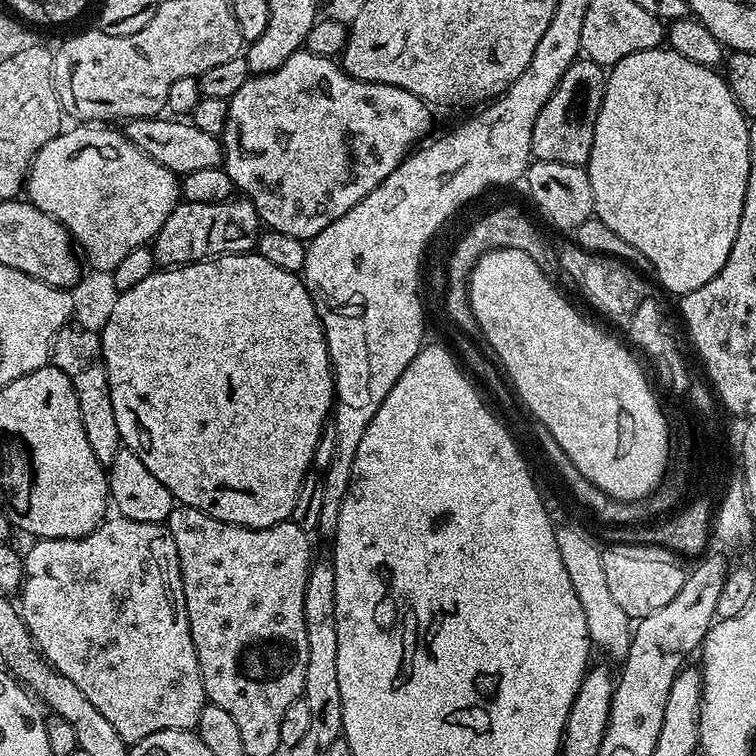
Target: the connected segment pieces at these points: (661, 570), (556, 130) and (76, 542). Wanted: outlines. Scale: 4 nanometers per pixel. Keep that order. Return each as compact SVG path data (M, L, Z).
M617 542L609 548L601 547L600 557L610 595L633 621L646 618L646 614L654 614L654 610L669 604L678 590L682 590L686 568L680 565L683 564L681 557L662 546Z
M577 58L562 74L562 82L546 98L538 122L534 122L532 154L537 160L562 162L577 166L587 165L590 150L594 146L594 126L598 122L598 110L602 106L606 72L601 65L587 58Z
M119 514L113 515L113 517L113 520L112 517L106 518L94 531L82 538L37 539L32 542L28 548L28 553L25 551L22 556L24 581L21 582L18 593L18 611L24 620L24 625L28 627L32 641L39 648L41 656L57 672L70 678L70 682L74 682L74 686L78 686L78 690L82 690L82 693L86 694L86 698L90 702L94 702L94 707L109 720L110 726L114 726L114 730L118 730L118 734L122 734L124 743L131 746L137 744L142 738L146 738L150 734L158 734L162 730L170 730L171 728L195 729L200 711L205 706L206 697L188 625L184 583L180 577L180 563L174 546L174 538L164 524L134 522Z

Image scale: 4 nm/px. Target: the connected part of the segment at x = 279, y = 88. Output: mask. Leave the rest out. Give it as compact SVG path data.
M307 50L290 54L290 58L286 58L273 72L249 75L248 80L242 82L238 94L231 96L226 103L228 117L222 133L224 172L232 179L233 185L239 191L241 188L244 191L241 193L251 200L252 205L256 208L256 213L260 216L260 223L265 229L290 234L290 238L298 238L305 242L312 240L322 230L326 230L326 226L330 226L330 222L342 218L342 214L346 214L346 210L358 206L358 202L362 202L362 198L366 198L366 194L370 194L370 190L374 190L385 178L394 174L394 170L404 161L404 157L425 139L423 136L432 128L433 109L422 98L410 94L410 90L402 90L398 86L389 84L355 80L333 57L319 56Z

